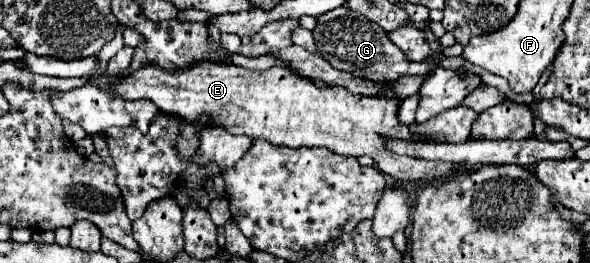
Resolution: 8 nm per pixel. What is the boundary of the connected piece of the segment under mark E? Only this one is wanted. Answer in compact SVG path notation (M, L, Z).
M201 61L175 71L145 65L127 77L103 73L89 81L125 101L149 99L161 111L175 113L191 123L201 121L205 115L209 125L223 127L233 135L249 135L285 147L327 147L339 155L351 157L371 155L381 173L403 181L433 181L457 169L457 165L445 165L441 161L415 161L411 157L401 157L389 153L385 145L381 145L381 137L419 141L419 137L409 133L407 125L397 123L399 101L353 95L345 87L317 89L313 81L299 77L285 67L249 71L231 63Z

